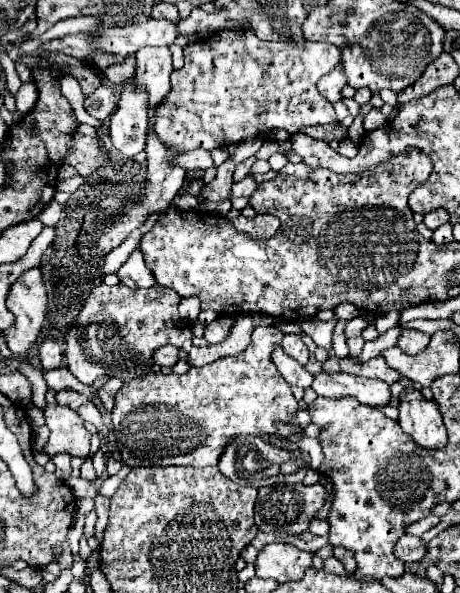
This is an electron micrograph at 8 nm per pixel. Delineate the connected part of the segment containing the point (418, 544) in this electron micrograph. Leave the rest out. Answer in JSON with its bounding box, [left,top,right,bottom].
[396,535,428,563]

